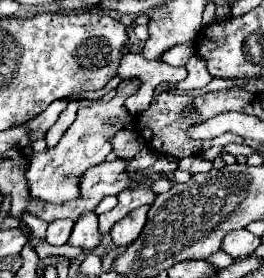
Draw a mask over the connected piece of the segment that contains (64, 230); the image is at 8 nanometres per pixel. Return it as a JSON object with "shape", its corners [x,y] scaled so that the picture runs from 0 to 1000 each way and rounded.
{"shape":[[[254,788],[201,795],[201,802],[186,802],[170,867],[186,881],[246,881],[254,860],[261,860],[261,845],[269,845],[269,824],[277,824],[277,795],[254,795]]]}

